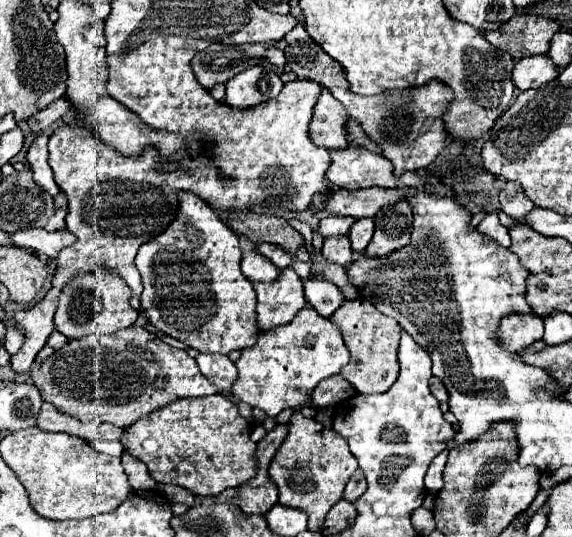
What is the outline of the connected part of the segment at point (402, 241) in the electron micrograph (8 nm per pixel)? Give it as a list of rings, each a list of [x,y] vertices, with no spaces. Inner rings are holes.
[[[409,208],[409,216],[401,216],[401,214],[389,216],[385,212],[379,212],[373,218],[373,222],[375,222],[375,234],[369,246],[365,248],[367,256],[385,256],[409,242],[409,234],[413,228],[411,208]]]

